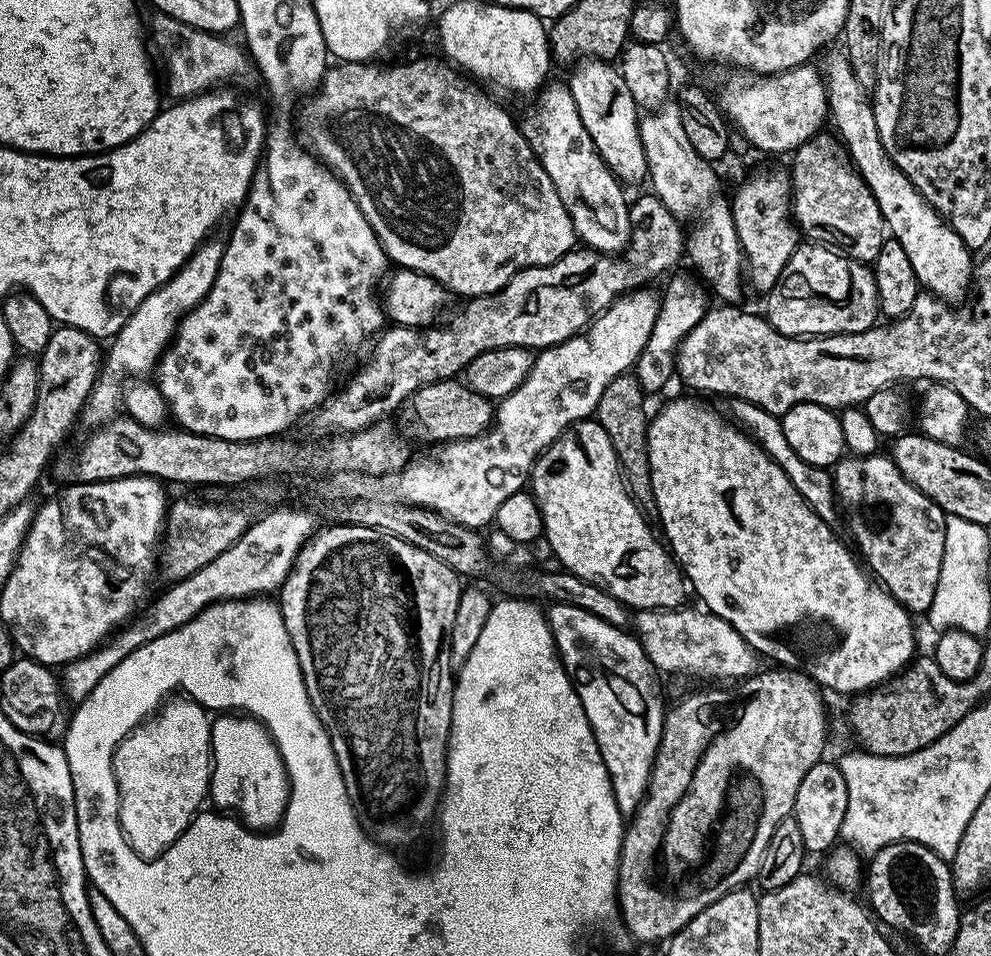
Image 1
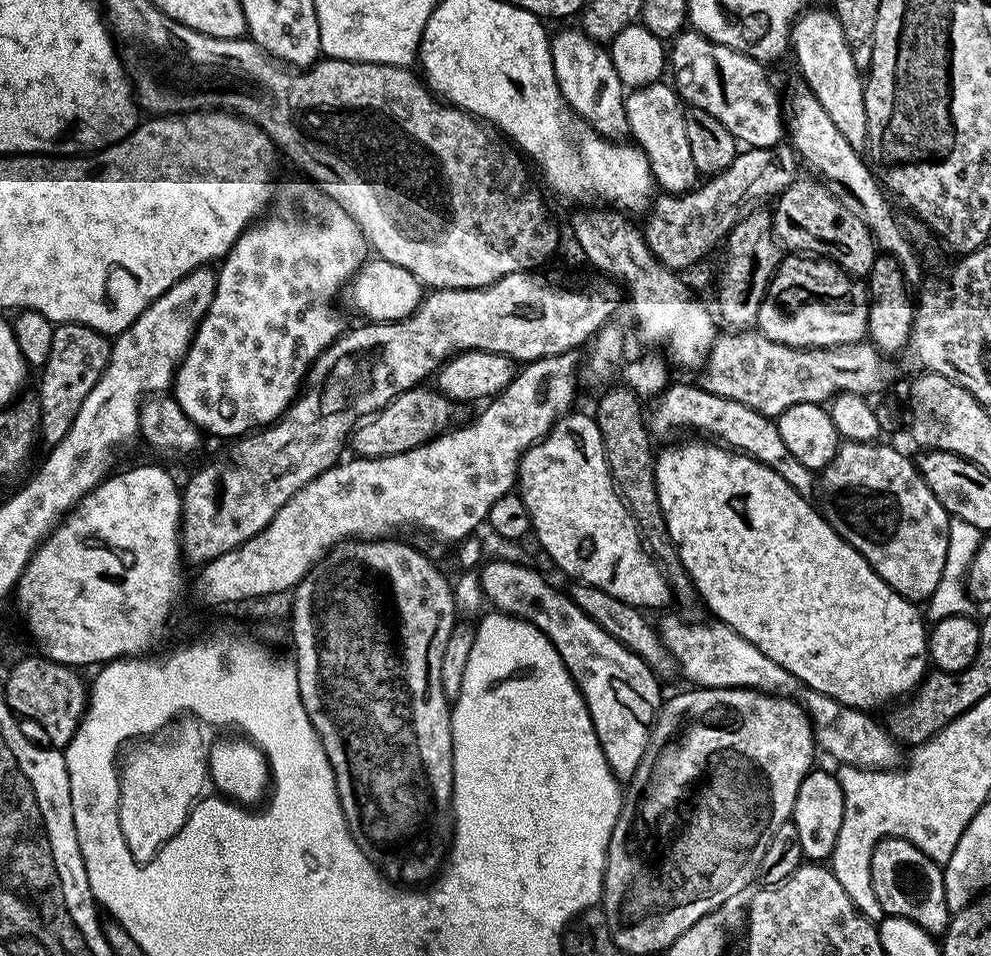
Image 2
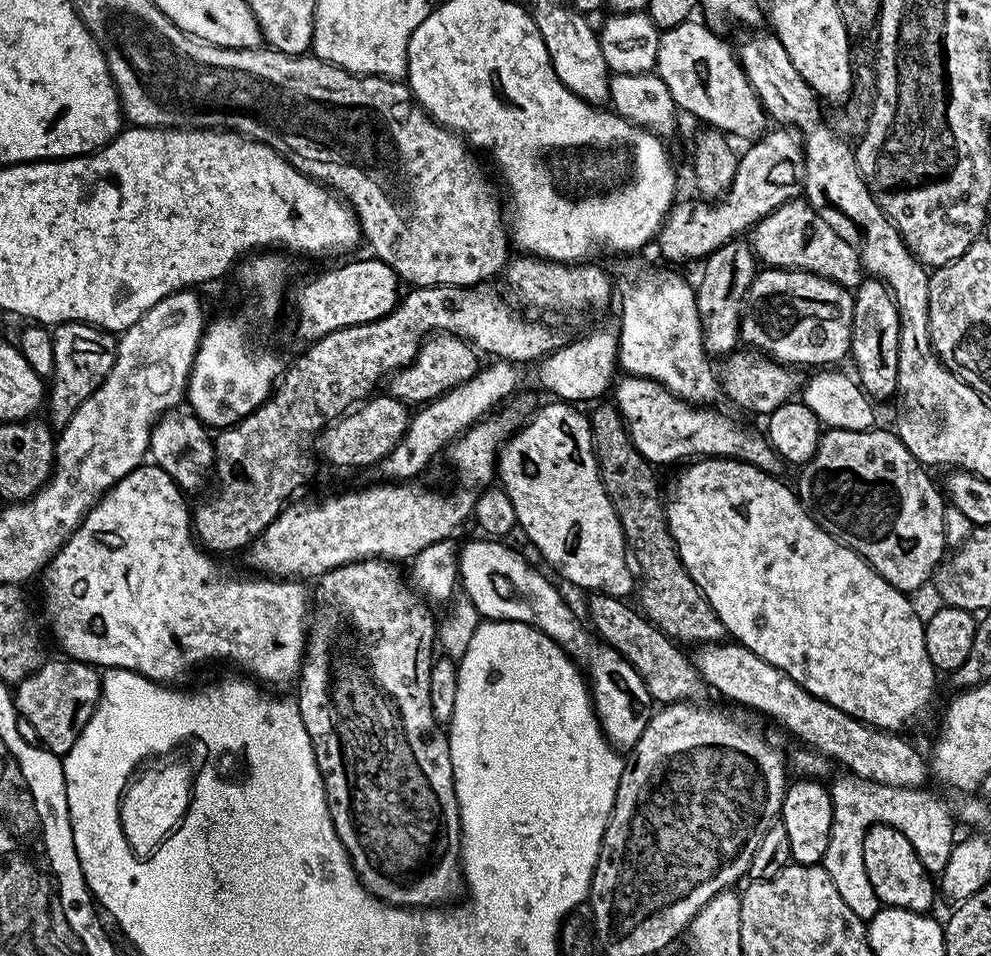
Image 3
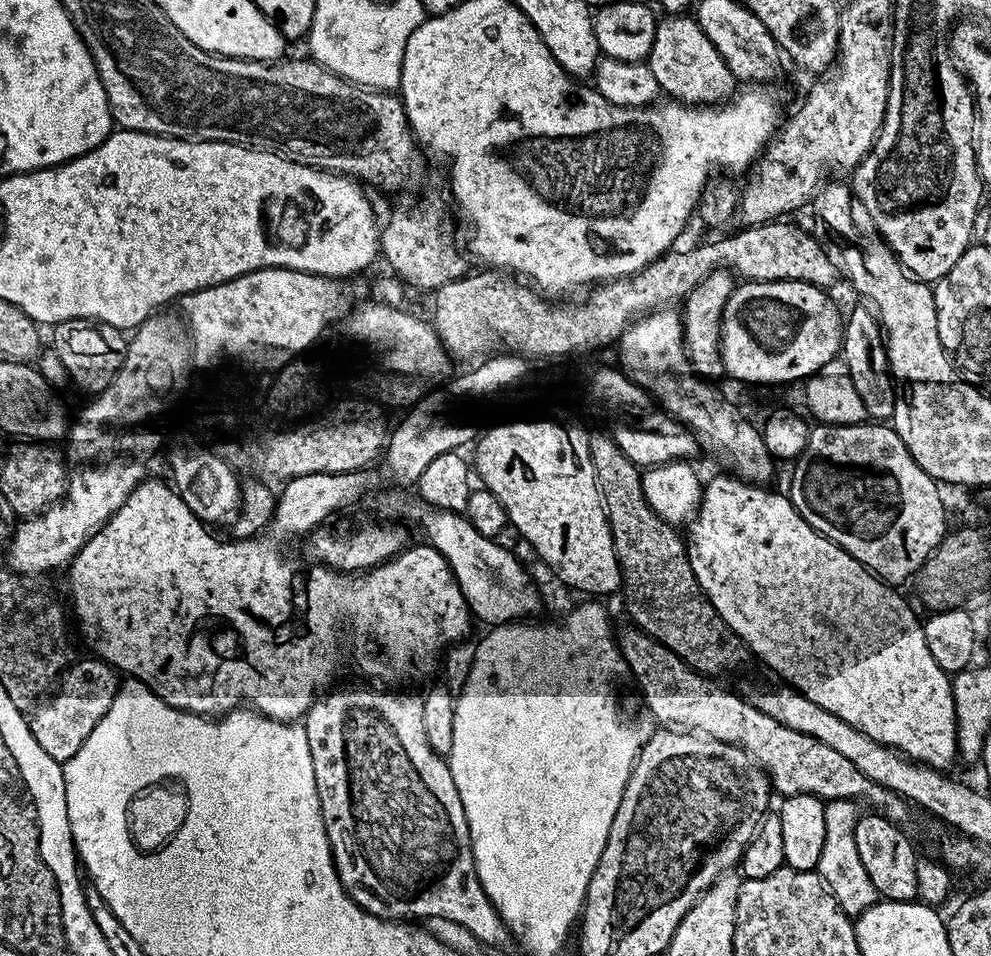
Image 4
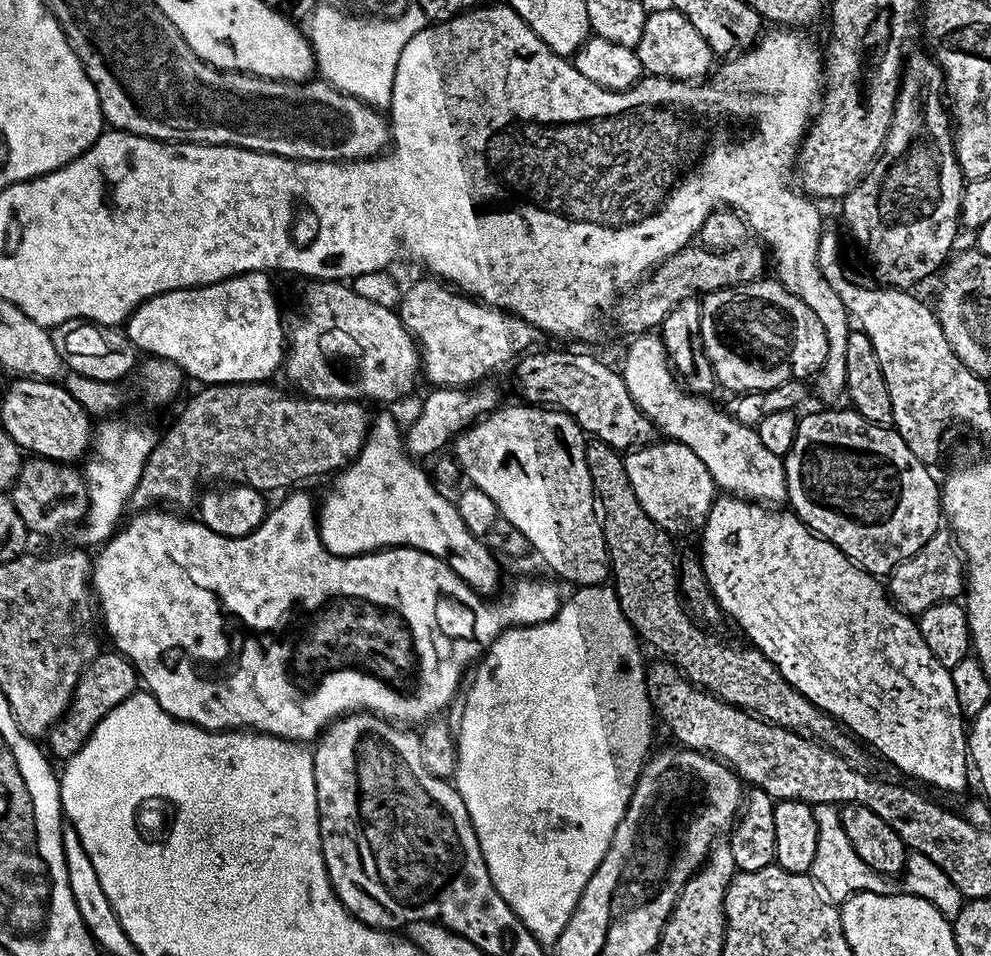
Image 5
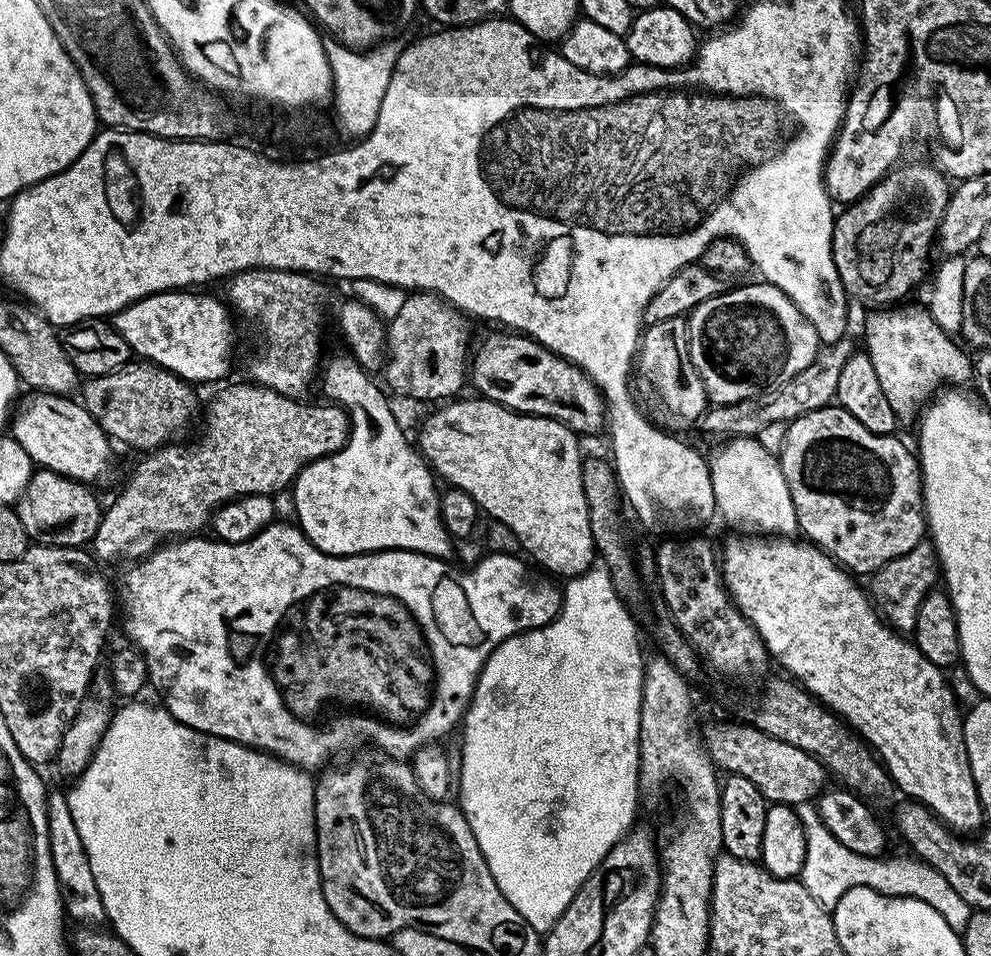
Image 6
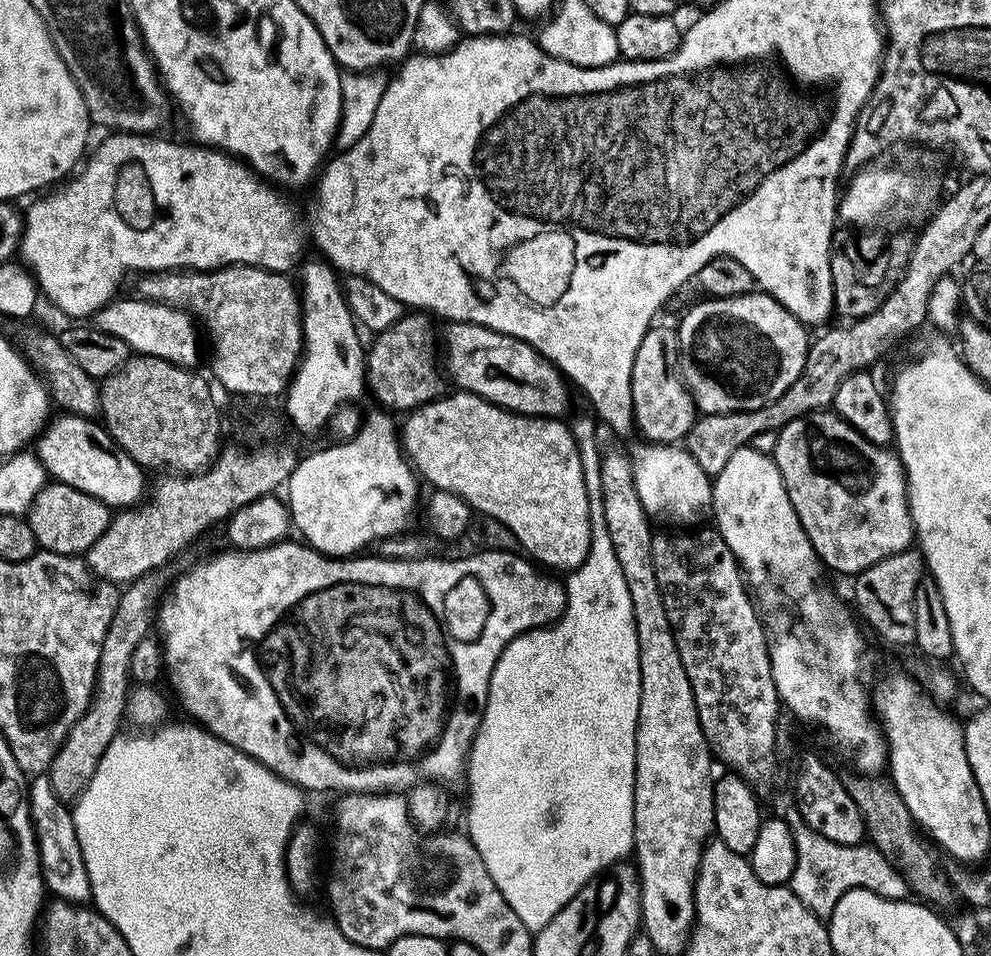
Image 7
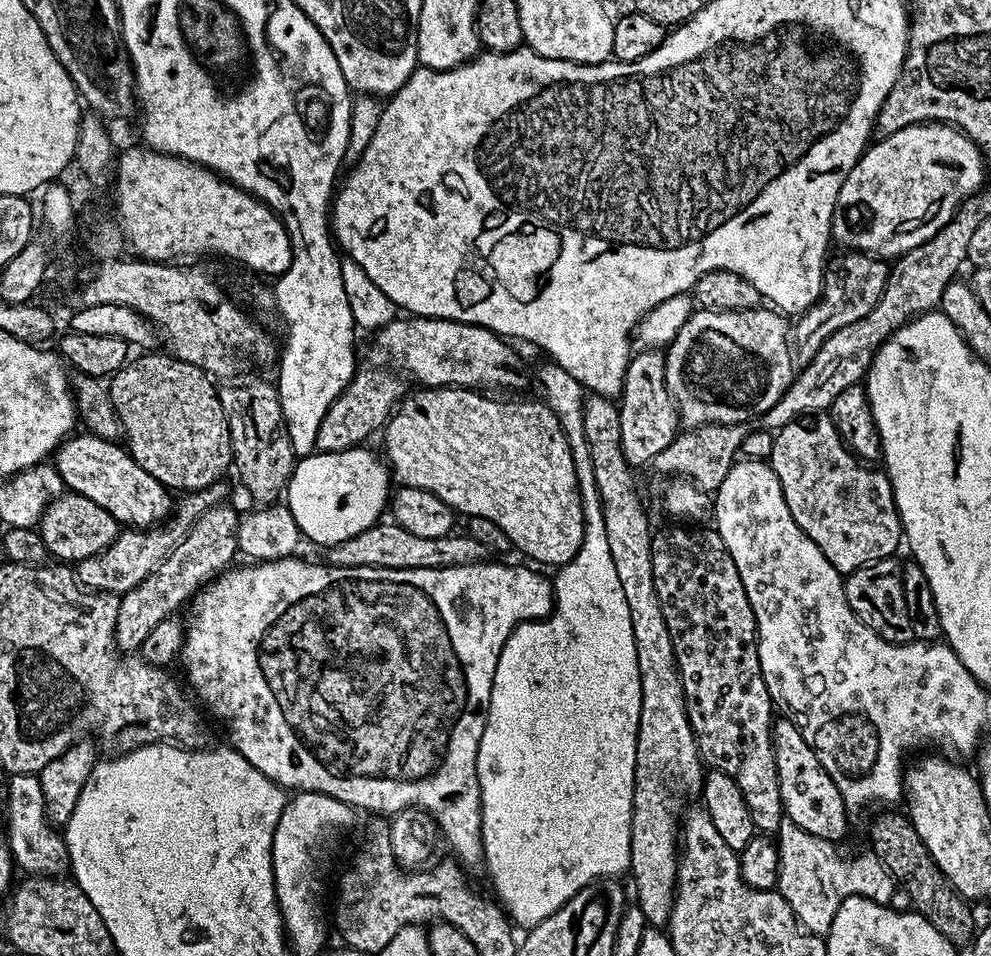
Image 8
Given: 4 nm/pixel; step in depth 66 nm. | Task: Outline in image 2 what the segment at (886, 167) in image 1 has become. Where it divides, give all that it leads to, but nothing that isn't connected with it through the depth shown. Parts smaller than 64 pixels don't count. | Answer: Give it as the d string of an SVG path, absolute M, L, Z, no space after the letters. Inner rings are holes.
M809 10L792 25L791 55L796 55L796 64L804 75L803 83L822 102L822 110L830 114L834 126L842 130L846 142L857 150L868 143L868 119L864 101L865 77L860 69L854 66L853 55L847 45L842 26L836 13L832 10L816 12Z

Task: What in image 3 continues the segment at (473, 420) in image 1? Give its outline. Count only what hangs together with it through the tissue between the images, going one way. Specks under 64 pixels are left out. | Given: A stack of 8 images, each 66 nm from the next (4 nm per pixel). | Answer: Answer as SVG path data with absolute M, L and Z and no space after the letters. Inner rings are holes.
M376 394L359 403L355 408L344 413L339 420L328 425L318 437L318 452L325 456L332 464L340 468L368 468L379 465L382 458L386 458L398 446L398 442L406 434L410 419L409 405L404 404L398 398L387 394Z

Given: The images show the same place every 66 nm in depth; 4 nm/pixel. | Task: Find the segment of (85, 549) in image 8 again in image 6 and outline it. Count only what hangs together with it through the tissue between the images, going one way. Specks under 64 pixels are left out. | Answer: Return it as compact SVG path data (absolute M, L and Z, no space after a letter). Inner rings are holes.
M37 467L30 482L26 482L26 490L22 490L14 505L29 541L53 544L59 548L78 548L91 542L102 515L102 504L96 501L92 491L81 481L72 480L49 468Z

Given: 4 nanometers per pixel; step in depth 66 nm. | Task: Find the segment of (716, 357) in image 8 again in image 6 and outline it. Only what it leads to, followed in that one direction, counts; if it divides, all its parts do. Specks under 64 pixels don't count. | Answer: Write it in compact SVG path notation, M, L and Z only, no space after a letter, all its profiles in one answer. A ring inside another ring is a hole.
M759 283L744 284L741 288L729 287L719 296L699 304L687 317L690 362L694 370L698 370L713 405L767 397L806 370L822 347L814 326L804 317L802 310L790 302L788 295L778 290L778 286Z

